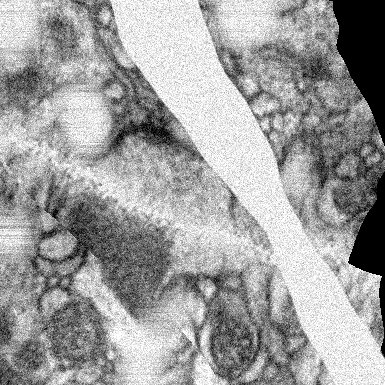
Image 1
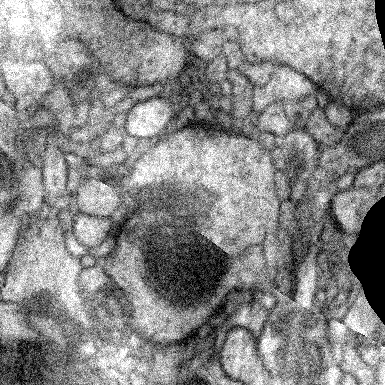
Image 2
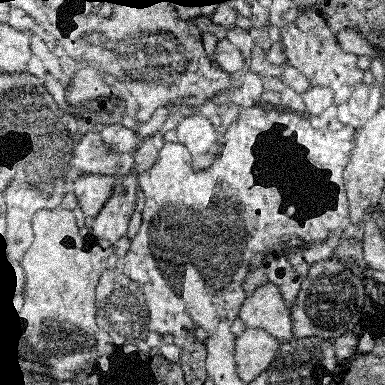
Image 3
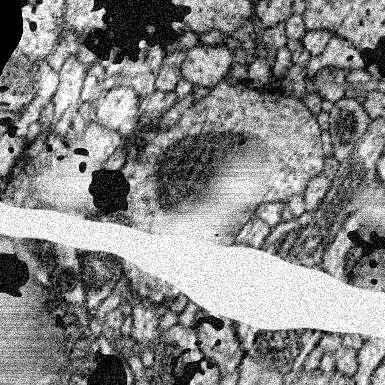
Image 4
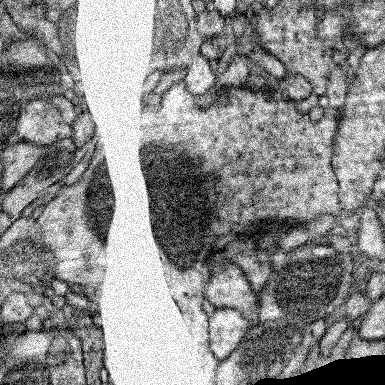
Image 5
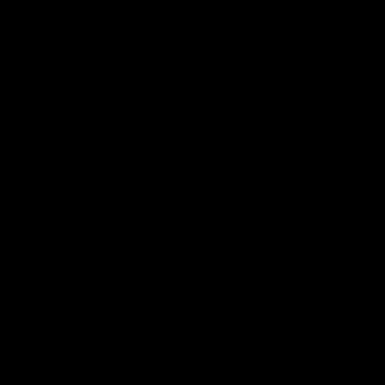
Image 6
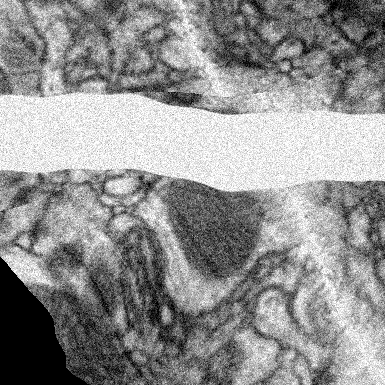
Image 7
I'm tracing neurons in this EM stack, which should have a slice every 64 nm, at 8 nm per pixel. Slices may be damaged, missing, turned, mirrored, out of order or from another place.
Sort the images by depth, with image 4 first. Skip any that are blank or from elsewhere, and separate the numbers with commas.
4, 2, 7, 1, 3, 5

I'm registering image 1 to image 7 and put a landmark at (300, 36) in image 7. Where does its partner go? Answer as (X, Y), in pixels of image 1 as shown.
(277, 93)

